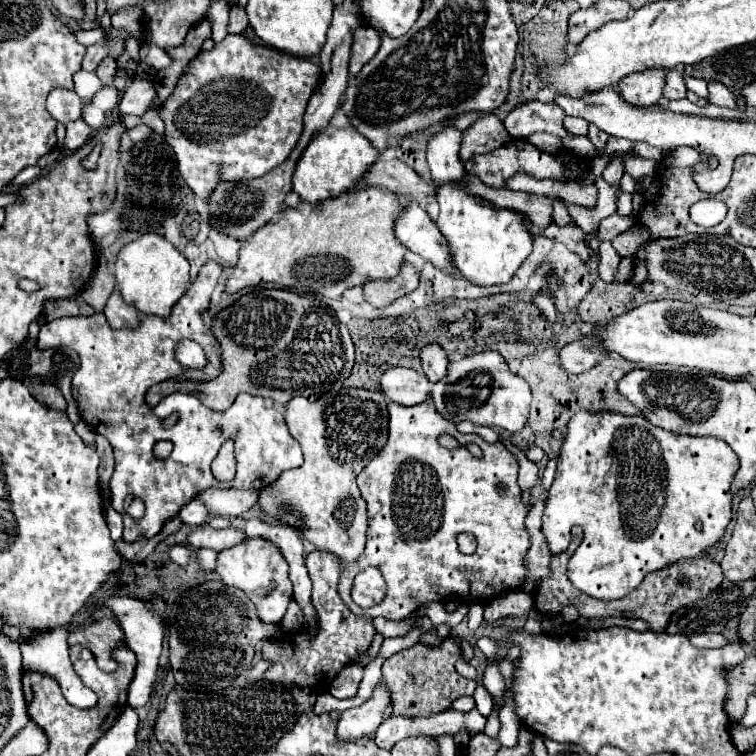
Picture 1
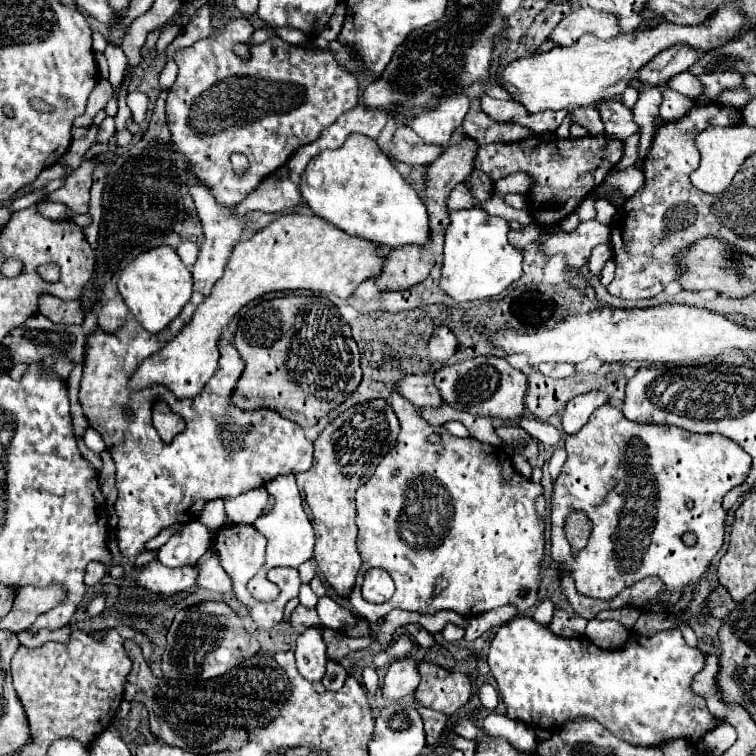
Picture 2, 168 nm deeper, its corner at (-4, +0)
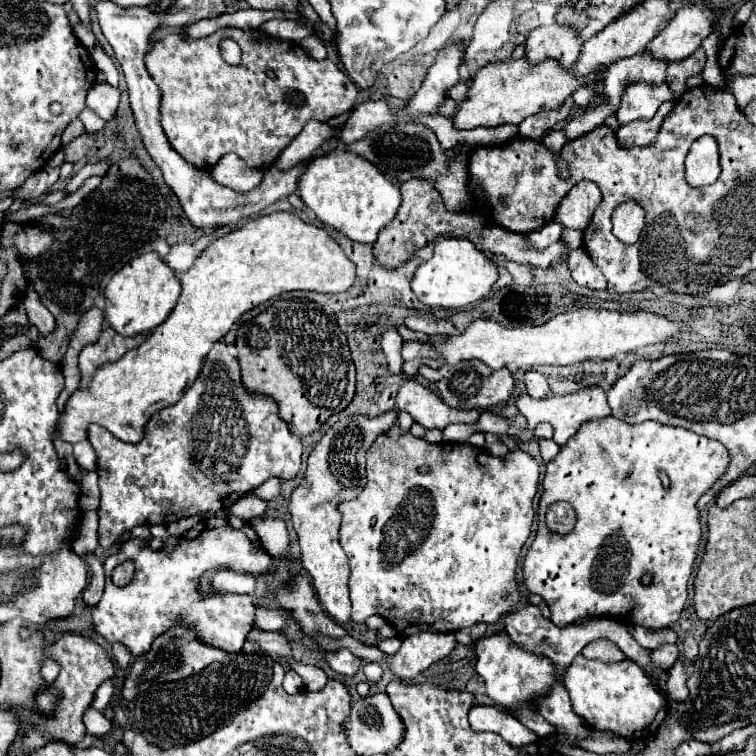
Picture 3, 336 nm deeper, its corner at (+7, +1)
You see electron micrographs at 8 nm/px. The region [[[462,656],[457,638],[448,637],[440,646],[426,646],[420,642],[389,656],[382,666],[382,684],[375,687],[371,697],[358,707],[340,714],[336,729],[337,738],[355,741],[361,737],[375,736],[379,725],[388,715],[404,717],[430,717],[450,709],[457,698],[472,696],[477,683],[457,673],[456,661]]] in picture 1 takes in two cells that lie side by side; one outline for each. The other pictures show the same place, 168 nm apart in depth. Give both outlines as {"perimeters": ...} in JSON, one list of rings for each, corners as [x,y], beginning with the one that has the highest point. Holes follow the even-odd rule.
{"perimeters":[[[[448,637],[440,646],[426,646],[420,642],[389,656],[382,666],[382,684],[391,692],[390,715],[430,717],[450,709],[457,698],[472,696],[477,683],[457,673],[456,661],[462,656],[457,638]]],[[[384,684],[377,685],[365,703],[340,714],[337,738],[355,741],[361,737],[375,736],[379,725],[390,715],[391,703],[391,692],[388,692]]]]}

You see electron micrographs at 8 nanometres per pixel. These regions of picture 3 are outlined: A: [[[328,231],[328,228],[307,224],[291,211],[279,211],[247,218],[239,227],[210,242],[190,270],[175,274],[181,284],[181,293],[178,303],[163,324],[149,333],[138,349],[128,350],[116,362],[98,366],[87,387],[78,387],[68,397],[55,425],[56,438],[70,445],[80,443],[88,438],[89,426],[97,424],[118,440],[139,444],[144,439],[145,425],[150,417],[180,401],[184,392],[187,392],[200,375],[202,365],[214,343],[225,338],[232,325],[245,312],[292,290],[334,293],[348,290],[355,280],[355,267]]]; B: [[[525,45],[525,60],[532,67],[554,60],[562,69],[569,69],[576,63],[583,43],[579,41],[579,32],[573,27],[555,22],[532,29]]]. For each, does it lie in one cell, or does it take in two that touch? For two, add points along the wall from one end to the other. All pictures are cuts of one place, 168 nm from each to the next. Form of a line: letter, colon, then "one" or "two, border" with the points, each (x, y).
A: one
B: one

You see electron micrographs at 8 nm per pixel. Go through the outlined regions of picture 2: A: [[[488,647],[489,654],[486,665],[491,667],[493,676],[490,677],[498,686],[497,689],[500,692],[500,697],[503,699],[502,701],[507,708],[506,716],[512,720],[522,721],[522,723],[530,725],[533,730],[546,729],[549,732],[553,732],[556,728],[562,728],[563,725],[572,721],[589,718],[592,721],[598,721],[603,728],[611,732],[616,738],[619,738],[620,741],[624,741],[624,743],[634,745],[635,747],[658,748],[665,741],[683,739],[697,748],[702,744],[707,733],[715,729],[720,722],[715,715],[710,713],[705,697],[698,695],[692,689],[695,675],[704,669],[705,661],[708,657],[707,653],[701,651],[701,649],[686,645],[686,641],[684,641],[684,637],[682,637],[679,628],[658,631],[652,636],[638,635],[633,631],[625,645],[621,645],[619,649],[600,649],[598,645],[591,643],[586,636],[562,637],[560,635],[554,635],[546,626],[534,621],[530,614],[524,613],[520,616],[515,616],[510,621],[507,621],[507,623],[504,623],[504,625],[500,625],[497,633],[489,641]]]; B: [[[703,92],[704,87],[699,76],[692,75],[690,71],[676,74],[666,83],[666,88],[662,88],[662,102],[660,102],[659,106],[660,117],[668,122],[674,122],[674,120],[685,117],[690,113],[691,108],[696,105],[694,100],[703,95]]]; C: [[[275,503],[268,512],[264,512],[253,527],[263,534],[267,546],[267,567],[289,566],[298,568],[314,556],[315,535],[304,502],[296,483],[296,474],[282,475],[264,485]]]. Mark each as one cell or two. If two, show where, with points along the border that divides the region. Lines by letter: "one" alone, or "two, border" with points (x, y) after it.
A: one
B: two, border (666, 86), (668, 85), (682, 94), (686, 94), (693, 100)
C: one

